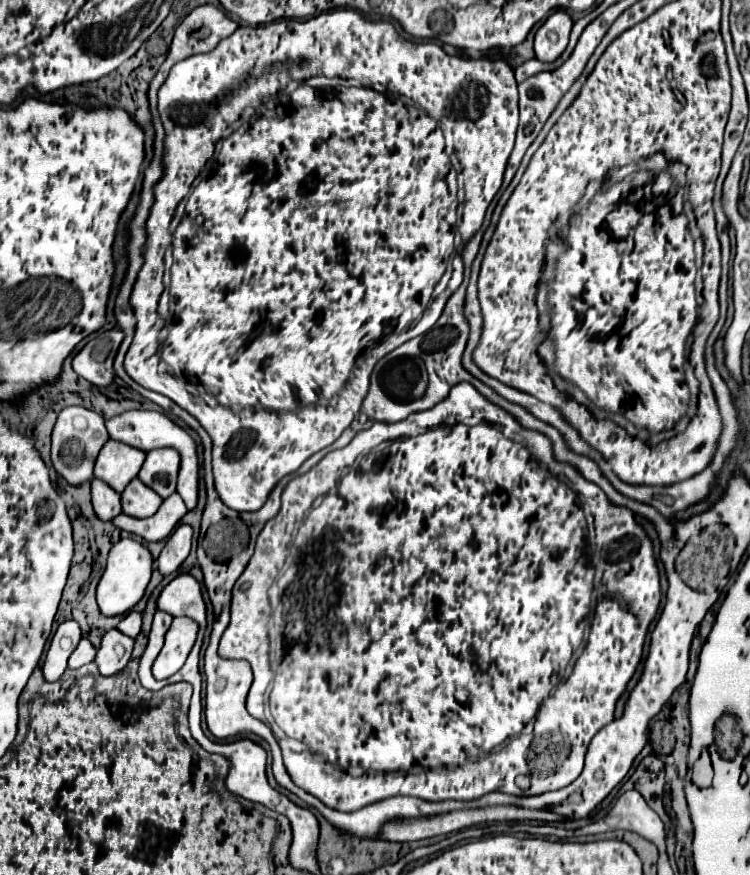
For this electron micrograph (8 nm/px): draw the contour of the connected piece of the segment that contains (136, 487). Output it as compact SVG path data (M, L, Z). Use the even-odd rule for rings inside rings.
M139 479L131 481L131 485L127 485L121 497L123 497L123 513L139 519L155 515L163 503L163 499L151 487L143 485Z

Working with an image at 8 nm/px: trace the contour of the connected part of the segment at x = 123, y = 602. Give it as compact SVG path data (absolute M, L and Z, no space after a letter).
M123 539L119 543L113 545L111 553L109 553L109 559L107 559L107 569L97 585L97 603L99 603L99 609L103 615L125 615L129 613L145 595L145 589L151 581L151 573L153 573L153 555L151 551L135 541L135 539Z

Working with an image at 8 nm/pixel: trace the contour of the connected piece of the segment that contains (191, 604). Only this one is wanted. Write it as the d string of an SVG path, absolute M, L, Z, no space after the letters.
M181 573L177 575L161 593L159 597L159 609L167 609L167 613L175 613L175 617L185 615L195 621L199 621L199 627L205 631L207 627L207 603L203 599L201 583L189 575Z

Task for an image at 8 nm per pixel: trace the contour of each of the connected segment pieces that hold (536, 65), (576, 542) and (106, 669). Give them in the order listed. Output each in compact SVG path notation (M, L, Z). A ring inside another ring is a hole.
M529 59L529 61L521 63L521 65L515 69L515 77L517 77L517 81L521 83L521 81L525 81L527 77L531 77L531 75L535 75L535 73L539 73L539 71L551 71L551 69L555 69L555 67L557 67L557 61L553 61L553 63L543 63L543 61L539 61L539 59Z
M463 383L463 385L455 385L455 389L451 389L451 393L449 393L449 397L447 397L447 401L441 401L441 403L439 403L439 405L435 405L435 409L427 409L427 413L413 413L413 415L411 415L411 417L407 417L407 421L399 421L399 423L395 423L395 425L387 425L387 423L375 423L375 425L373 425L373 427L369 427L369 429L365 429L365 431L359 431L359 433L357 433L357 435L355 435L355 437L353 437L353 441L351 441L351 443L349 443L349 445L347 445L347 447L343 447L343 449L339 449L339 451L331 451L331 453L327 453L327 455L325 455L325 457L323 457L323 459L321 459L321 461L319 461L319 463L317 463L317 465L313 465L313 467L311 467L311 469L309 469L309 471L307 471L307 473L305 473L305 475L299 475L299 477L293 477L293 479L291 479L291 481L289 481L289 485L287 485L287 487L285 487L285 491L283 491L283 497L281 497L281 499L283 499L283 505L281 505L281 511L279 511L279 513L277 513L277 517L273 517L273 519L271 519L271 521L269 521L269 523L267 523L267 525L265 525L265 527L263 527L263 531L261 531L261 533L259 533L259 537L257 537L257 545L255 545L255 553L253 553L253 557L251 557L251 561L249 561L249 565L247 565L247 569L245 569L245 571L243 571L243 575L241 575L241 577L239 577L239 581L237 581L237 583L235 583L235 589L233 589L233 601L231 601L231 623L229 623L229 627L227 627L227 631L225 631L225 633L223 633L223 637L221 637L221 640L220 640L220 643L219 643L219 647L218 647L218 654L219 654L219 655L220 655L220 656L221 656L221 657L222 657L222 658L224 658L224 659L235 659L235 660L236 660L236 659L237 659L237 660L245 660L245 661L249 661L249 663L251 663L251 667L253 667L253 675L255 675L255 679L253 679L253 685L251 685L251 688L250 688L250 690L249 690L249 693L248 693L248 696L247 696L247 700L246 700L246 708L247 708L247 710L248 710L248 712L249 712L249 713L250 713L250 714L251 714L251 715L252 715L252 716L253 716L253 717L255 717L255 718L257 718L257 719L259 719L259 720L261 720L261 721L263 721L263 722L264 722L264 723L265 723L265 724L267 724L267 725L269 725L269 726L270 726L270 727L271 727L271 729L272 729L272 731L273 731L273 734L274 734L274 736L275 736L275 738L276 738L276 740L277 740L277 741L278 741L278 743L279 743L279 746L280 746L280 748L281 748L281 751L282 751L282 756L283 756L283 763L284 763L284 765L285 765L285 769L287 769L287 773L289 773L289 777L291 777L291 779L293 779L293 783L295 783L295 785L297 785L297 787L301 787L301 789L305 789L305 791L307 791L307 793L311 793L311 795L315 795L315 797L319 797L319 799L321 799L321 801L323 801L323 803L325 803L325 805L327 805L327 807L331 807L331 809L337 809L337 811L357 811L357 809L361 809L361 807L365 807L365 805L369 805L369 803L375 803L375 801L381 801L381 799L387 799L387 797L393 797L393 795L413 795L413 797L419 797L419 799L425 799L425 801L445 801L445 799L459 799L459 801L471 801L471 799L477 799L477 797L481 797L481 795L485 795L485 793L491 793L491 791L503 791L503 793L511 793L511 795L539 795L539 793L545 793L545 791L555 791L555 789L563 789L563 787L567 787L567 785L569 785L569 783L573 783L573 781L575 781L575 779L577 779L577 777L579 777L579 773L581 773L581 769L583 769L583 759L585 759L585 751L587 751L587 745L589 745L589 741L591 741L591 739L593 739L593 735L595 735L595 733L597 733L597 731L599 731L599 729L603 729L603 727L605 727L605 725L607 725L607 723L611 723L611 721L613 721L613 713L615 713L615 703L617 703L617 699L619 699L619 695L621 695L621 693L623 693L623 691L625 691L625 687L627 687L627 683L629 683L629 679L631 679L631 677L633 677L633 673L635 673L635 669L637 669L637 665L639 665L639 663L641 663L641 655L643 655L643 643L645 643L645 635L647 635L647 627L649 627L649 623L651 623L651 621L653 621L653 617L655 617L655 613L657 613L657 607L659 607L659 597L661 597L661 593L659 593L659 571L657 571L657 565L655 565L655 557L653 557L653 545L651 545L651 543L649 543L649 537L647 537L647 533L645 533L645 531L643 531L643 529L641 529L641 525L639 525L639 523L637 523L637 521L635 521L635 517L633 517L633 515L631 515L631 511L629 511L629 509L617 509L617 507L613 507L613 505L611 505L611 501L607 501L607 497L603 497L603 491L601 491L601 489L599 489L599 487L597 487L597 485L595 485L595 483L591 483L591 481L583 481L583 477L579 477L579 473L575 473L575 471L573 471L573 469L571 469L571 465L559 465L559 463L557 463L557 461L553 461L553 450L552 450L552 445L551 445L551 441L550 441L550 440L549 440L549 438L547 438L547 437L545 437L545 435L543 435L543 434L541 434L541 433L537 433L537 431L527 431L527 429L523 429L523 427L521 427L521 425L519 425L519 423L517 423L517 421L515 421L515 419L513 419L513 417L511 417L511 415L509 415L509 413L505 413L505 411L503 411L503 409L499 409L499 407L495 407L495 405L493 405L493 403L489 403L489 401L487 401L487 399L485 399L485 397L483 397L483 395L481 395L481 393L479 393L479 391L477 391L477 389L475 389L475 387L473 387L473 385L467 385L467 383ZM487 423L488 423L488 424L490 424L490 425L493 425L493 427L499 427L499 429L501 429L501 431L503 431L503 433L501 433L501 431L499 431L499 433L495 433L495 429L487 429ZM356 461L357 461L357 469L355 469L355 471L350 471L350 472L348 472L348 473L347 473L347 474L344 474L344 475L343 475L343 471L344 471L344 470L345 470L345 469L347 469L347 468L348 468L348 467L353 467L353 465L355 465L355 462L356 462ZM553 473L555 473L555 475L557 475L557 477L559 477L559 479L563 479L563 481L565 481L565 483L567 483L567 485L569 485L569 487L575 487L575 485L583 485L583 489L573 489L573 491L575 491L575 493L577 493L577 495L579 495L579 499L581 499L581 501L583 501L583 503L585 503L585 505L587 505L587 507L589 507L589 509L591 509L591 515L593 515L593 519L595 519L595 537L597 537L597 539L595 539L595 543L597 543L597 545L595 545L595 553L593 553L593 563L595 563L595 567L599 567L599 569L603 569L603 579L601 579L601 587L599 587L599 599L597 599L597 607L595 607L595 615L593 615L593 621L591 621L591 617L589 617L589 613L591 613L591 599L593 599L593 591L595 591L595 587L593 587L593 575L595 575L595 569L593 569L593 563L591 563L591 559L589 559L589 553L583 553L583 545L585 545L585 537L587 537L587 521L585 521L585 515L583 515L583 509L581 509L581 503L579 503L579 499L577 499L577 495L575 495L575 493L573 493L573 491L571 491L571 489L569 489L569 487L567 487L567 485L565 485L565 483L559 483L559 481L557 481L557 479L555 479L555 475L553 475ZM341 478L342 478L342 479L344 479L344 478L345 478L345 480L347 480L347 481L348 481L348 482L349 482L349 487L348 487L348 486L347 486L347 487L346 487L346 488L348 488L348 492L347 492L347 494L346 494L346 495L345 495L345 496L344 496L344 500L345 500L345 501L343 501L343 497L341 497L341 495L339 495L339 489L337 489L337 484L338 484L338 483L339 483L339 481L340 481L340 479L341 479ZM347 505L351 505L351 509L355 509L355 533L351 533L351 541L347 541L347 533L343 533L343 531L349 531L349 507L347 507ZM339 537L343 537L343 555L341 555L341 565L335 565L335 545L339 545ZM286 588L287 588L287 601L285 601L285 607L283 607L283 611L287 611L287 613L289 613L289 615L287 615L287 623L289 623L289 631L287 631L287 633L285 633L285 644L284 644L284 638L283 638L283 633L282 633L282 632L281 632L281 631L282 631L282 629L281 629L281 628L280 628L280 627L279 627L279 628L278 628L278 629L275 629L275 628L274 628L274 626L275 626L275 623L269 623L269 617L271 617L271 613L273 613L273 609L276 609L276 608L277 608L277 609L280 609L280 608L282 608L282 605L281 605L281 604L280 604L280 602L281 602L281 601L282 601L282 598L283 598L283 596L284 596L284 595L285 595L285 591L286 591ZM613 593L617 593L617 597L619 597L619 599L621 599L621 601L623 601L623 603L625 603L625 605L627 605L627 611L619 611L619 609L621 609L621 603L619 603L619 599L617 599L617 597L613 597ZM585 623L587 623L587 625L589 625L589 623L591 623L591 631L589 631L589 637L587 637L587 645L585 645L585 649L583 649L583 653L581 653L581 657L579 657L579 659L577 659L577 663L575 663L575 667L573 667L573 673L571 673L571 675L569 675L569 677L567 677L567 675L565 675L565 669L567 669L567 667L569 667L569 663L571 663L571 651L575 651L575 649L577 649L577 647L579 647L579 645L581 645L581 641L583 641L583 635L585 635L585 629L587 629L587 627L585 627ZM315 637L328 637L328 639L327 639L327 641L321 641L321 647L319 647L319 646L318 646L318 645L317 645L317 644L316 644L316 643L315 643ZM531 719L535 719L535 722L534 722L534 728L533 728L533 733L521 733L521 731L523 731L523 729L525 729L525 725L527 725L527 723L529 723L529 721L531 721ZM517 775L527 775L527 777L529 777L529 779L531 779L531 785L529 785L529 789L521 789L521 787L517 787L517 783L515 783L515 779L517 779Z
M119 629L107 631L103 635L101 647L99 647L97 657L95 657L95 663L101 671L101 675L109 677L109 675L121 673L131 659L133 645L135 645L135 641L127 635L123 635Z

